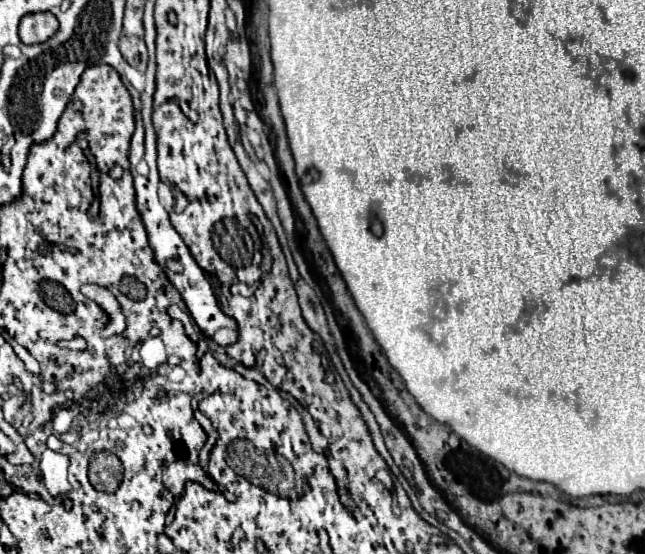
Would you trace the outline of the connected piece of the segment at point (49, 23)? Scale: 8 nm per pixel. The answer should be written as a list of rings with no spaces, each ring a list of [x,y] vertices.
[[[34,12],[34,14],[26,14],[20,20],[18,36],[24,44],[36,44],[36,42],[46,42],[48,38],[52,38],[56,30],[58,30],[58,20],[54,14]]]

